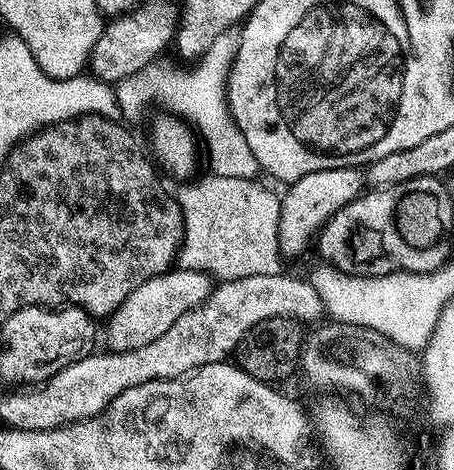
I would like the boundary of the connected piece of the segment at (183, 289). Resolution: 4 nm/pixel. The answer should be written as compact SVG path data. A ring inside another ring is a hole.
M178 266L169 272L160 274L156 278L148 278L128 298L124 298L122 303L112 315L108 317L110 324L106 328L106 340L109 351L127 352L136 350L140 346L148 346L148 342L153 342L155 338L160 338L176 318L183 316L188 310L203 304L212 291L211 277L205 272L188 270Z

